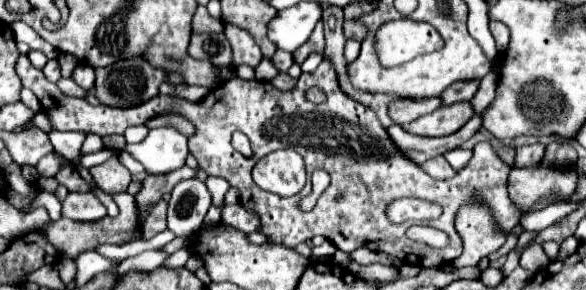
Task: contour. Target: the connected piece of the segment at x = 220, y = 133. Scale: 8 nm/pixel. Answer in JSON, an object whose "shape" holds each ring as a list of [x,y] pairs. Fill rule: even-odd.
{"shape":[[[19,56],[17,60],[17,76],[21,78],[21,84],[25,88],[31,88],[35,96],[41,102],[43,112],[47,114],[53,130],[83,130],[93,132],[97,136],[109,136],[109,134],[123,134],[127,126],[137,126],[149,120],[149,116],[157,116],[161,112],[169,112],[175,108],[179,114],[187,116],[195,126],[197,134],[189,138],[189,150],[197,158],[199,168],[205,170],[211,176],[225,178],[231,186],[239,188],[241,192],[241,204],[245,208],[257,210],[263,224],[263,234],[269,236],[269,242],[285,244],[289,248],[295,248],[303,240],[311,240],[313,236],[321,234],[343,252],[353,252],[355,248],[369,248],[375,252],[385,252],[401,262],[419,264],[419,266],[431,266],[441,268],[445,264],[451,264],[455,258],[461,256],[463,242],[459,234],[455,232],[453,220],[455,212],[461,204],[477,198],[485,198],[485,202],[491,206],[493,216],[505,232],[509,232],[515,224],[519,224],[521,212],[519,208],[509,200],[507,196],[507,176],[509,166],[493,152],[491,144],[477,144],[473,148],[473,158],[469,164],[459,170],[449,180],[435,180],[419,164],[423,164],[427,158],[445,154],[457,146],[461,146],[465,140],[469,140],[479,128],[483,126],[483,112],[475,114],[461,130],[441,136],[441,138],[429,138],[429,136],[417,136],[411,132],[405,132],[401,126],[391,126],[389,134],[381,126],[377,114],[349,98],[339,82],[337,72],[331,64],[331,60],[323,60],[321,66],[311,74],[301,74],[295,90],[281,92],[273,88],[269,82],[261,80],[241,80],[231,78],[211,90],[201,102],[189,102],[189,100],[177,100],[171,96],[155,96],[147,100],[145,104],[133,106],[133,108],[109,108],[109,106],[91,106],[87,100],[81,98],[69,98],[63,96],[57,84],[49,82],[41,70],[33,68],[27,56]],[[311,86],[319,86],[327,94],[325,104],[311,104],[305,98],[305,90]],[[239,130],[243,132],[253,148],[253,156],[245,158],[239,152],[231,148],[231,134]],[[291,148],[299,152],[305,158],[307,166],[307,184],[305,188],[291,196],[283,198],[271,192],[261,190],[257,184],[253,184],[251,168],[257,160],[267,156],[271,150]],[[315,168],[325,168],[331,174],[329,188],[319,196],[317,206],[311,212],[301,212],[297,208],[297,202],[311,192],[311,174]],[[395,198],[423,198],[431,200],[443,206],[443,216],[433,222],[421,222],[423,226],[441,228],[449,236],[449,244],[445,248],[433,248],[423,242],[409,240],[405,236],[407,228],[411,224],[389,224],[385,220],[385,204]]]}

